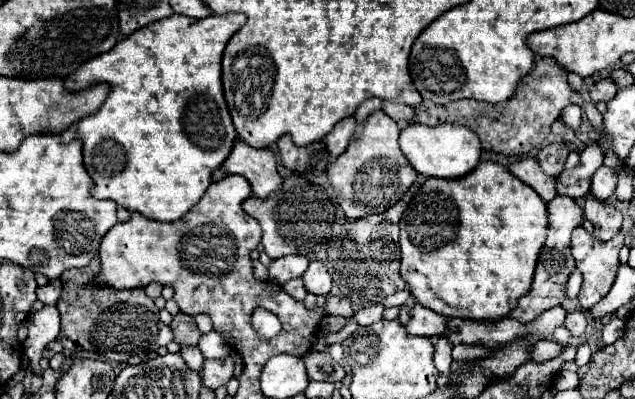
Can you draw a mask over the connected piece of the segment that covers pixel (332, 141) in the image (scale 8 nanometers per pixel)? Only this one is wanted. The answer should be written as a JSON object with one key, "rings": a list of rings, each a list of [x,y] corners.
{"rings":[[[350,116],[350,118],[344,118],[342,122],[338,122],[332,128],[332,132],[328,132],[324,136],[322,142],[324,142],[324,146],[326,146],[326,150],[328,150],[330,156],[336,158],[336,156],[340,156],[346,150],[348,142],[350,142],[350,138],[354,134],[354,128],[356,128],[356,120]]]}

